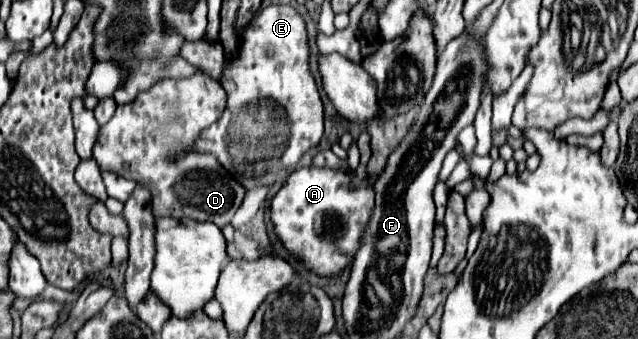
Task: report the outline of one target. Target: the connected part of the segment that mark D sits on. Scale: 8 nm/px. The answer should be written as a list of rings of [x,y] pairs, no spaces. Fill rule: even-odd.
[[[193,74],[189,78],[165,78],[145,92],[139,92],[135,102],[117,106],[115,116],[99,130],[93,158],[99,168],[111,170],[121,178],[135,180],[151,192],[153,216],[193,218],[197,222],[213,222],[223,228],[231,222],[241,206],[247,190],[235,182],[231,174],[207,154],[187,154],[175,164],[167,160],[173,150],[187,140],[193,140],[199,130],[215,124],[227,108],[227,94],[219,82],[207,74]]]

